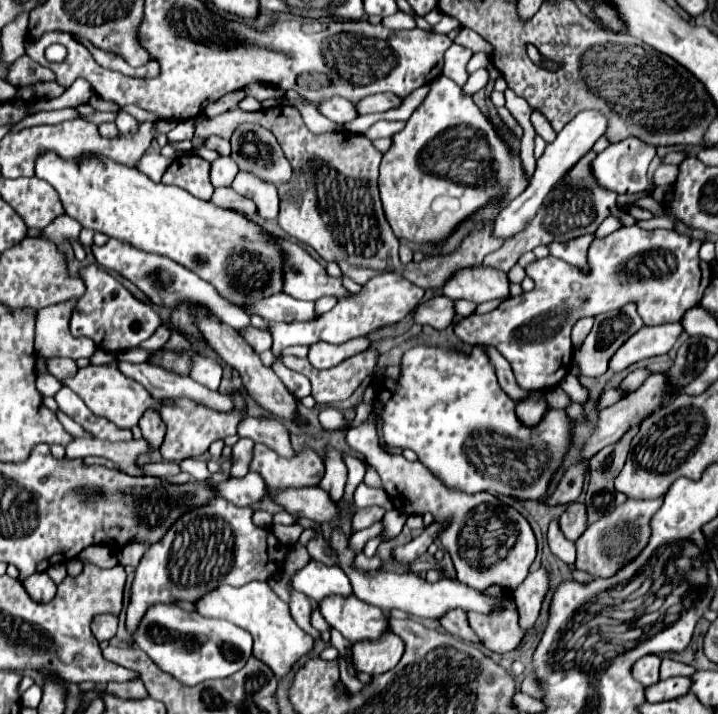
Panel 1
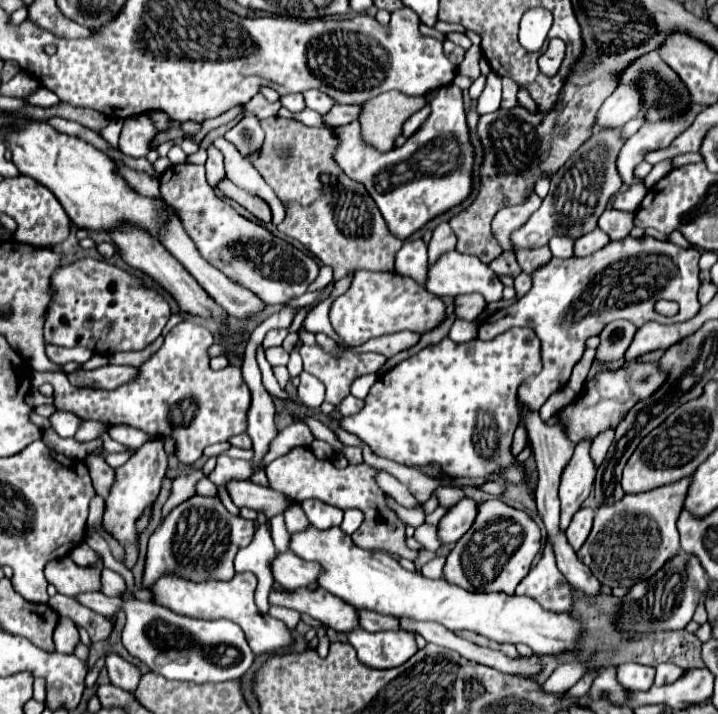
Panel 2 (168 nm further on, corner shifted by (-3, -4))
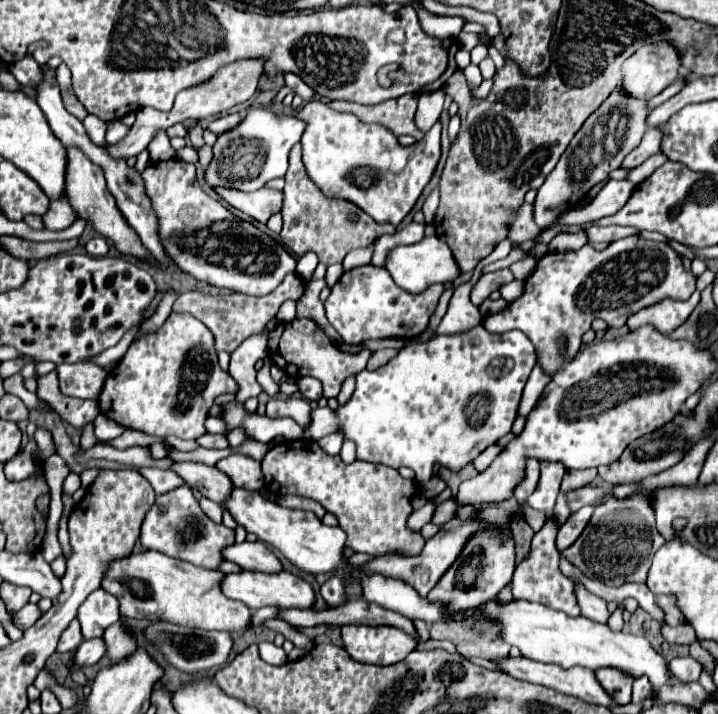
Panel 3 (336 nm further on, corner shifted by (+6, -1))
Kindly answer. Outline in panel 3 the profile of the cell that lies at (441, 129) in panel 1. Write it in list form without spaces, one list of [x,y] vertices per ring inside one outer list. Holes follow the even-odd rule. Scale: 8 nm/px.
[[[319,100],[307,102],[295,112],[295,118],[305,122],[305,134],[301,136],[303,164],[313,184],[327,198],[353,202],[379,224],[391,222],[397,226],[409,214],[423,188],[431,180],[441,156],[439,122],[425,134],[421,142],[401,146],[389,128],[359,122],[357,116],[335,112]]]

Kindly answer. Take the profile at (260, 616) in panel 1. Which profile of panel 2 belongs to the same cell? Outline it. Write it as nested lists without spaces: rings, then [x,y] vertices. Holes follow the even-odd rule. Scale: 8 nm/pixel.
[[[252,573],[234,575],[232,581],[204,581],[204,583],[182,581],[180,577],[166,575],[166,577],[160,577],[158,583],[150,587],[150,591],[154,591],[156,603],[166,605],[168,609],[172,609],[180,615],[196,617],[196,619],[230,619],[230,621],[238,623],[244,629],[254,655],[272,655],[280,649],[294,645],[292,629],[286,623],[282,623],[270,615],[262,615],[258,611],[258,607],[254,603],[256,577]]]

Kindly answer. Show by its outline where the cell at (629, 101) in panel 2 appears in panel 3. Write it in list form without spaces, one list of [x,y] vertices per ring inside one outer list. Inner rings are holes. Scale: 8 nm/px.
[[[661,40],[645,44],[623,64],[621,84],[625,86],[627,94],[651,100],[679,78],[679,68],[681,56],[671,42]]]

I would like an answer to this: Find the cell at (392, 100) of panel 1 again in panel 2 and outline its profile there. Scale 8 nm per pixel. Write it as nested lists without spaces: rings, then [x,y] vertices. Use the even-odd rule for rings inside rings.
[[[336,103],[324,119],[328,125],[340,127],[340,125],[348,125],[350,121],[356,121],[360,117],[360,113],[362,113],[362,105],[340,105],[340,103]]]

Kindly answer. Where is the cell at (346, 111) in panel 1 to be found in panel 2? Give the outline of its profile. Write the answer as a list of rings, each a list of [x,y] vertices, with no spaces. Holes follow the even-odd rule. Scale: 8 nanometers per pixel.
[[[306,91],[304,99],[306,99],[306,105],[310,109],[318,111],[320,115],[326,115],[330,111],[330,107],[334,107],[334,101],[326,93],[320,93],[320,91]]]

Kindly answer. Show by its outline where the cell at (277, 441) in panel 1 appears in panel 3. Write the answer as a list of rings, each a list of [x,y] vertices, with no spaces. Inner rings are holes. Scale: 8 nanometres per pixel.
[[[203,434],[199,440],[195,440],[197,446],[201,448],[227,448],[229,442],[227,442],[227,436],[223,434]]]

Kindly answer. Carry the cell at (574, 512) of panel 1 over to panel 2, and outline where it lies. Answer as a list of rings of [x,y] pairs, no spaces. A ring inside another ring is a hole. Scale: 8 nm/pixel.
[[[580,509],[580,511],[572,517],[572,523],[570,523],[568,529],[566,529],[568,543],[570,543],[576,551],[584,545],[588,533],[590,533],[590,529],[592,529],[592,517],[594,517],[594,511],[592,511],[592,509]]]

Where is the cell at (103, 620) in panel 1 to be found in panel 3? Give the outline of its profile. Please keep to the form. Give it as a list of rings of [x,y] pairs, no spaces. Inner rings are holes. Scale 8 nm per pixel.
[[[73,620],[73,622],[69,624],[69,628],[61,634],[59,644],[57,644],[57,652],[71,652],[71,650],[75,650],[81,642],[83,642],[83,634],[81,634],[79,620]]]

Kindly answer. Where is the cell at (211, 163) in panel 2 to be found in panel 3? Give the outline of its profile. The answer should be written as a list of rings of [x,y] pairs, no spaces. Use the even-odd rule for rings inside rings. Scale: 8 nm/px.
[[[195,122],[193,126],[189,126],[189,128],[187,128],[187,136],[189,136],[189,140],[191,140],[193,148],[203,146],[203,128],[201,128],[201,124],[199,124],[199,122]]]

